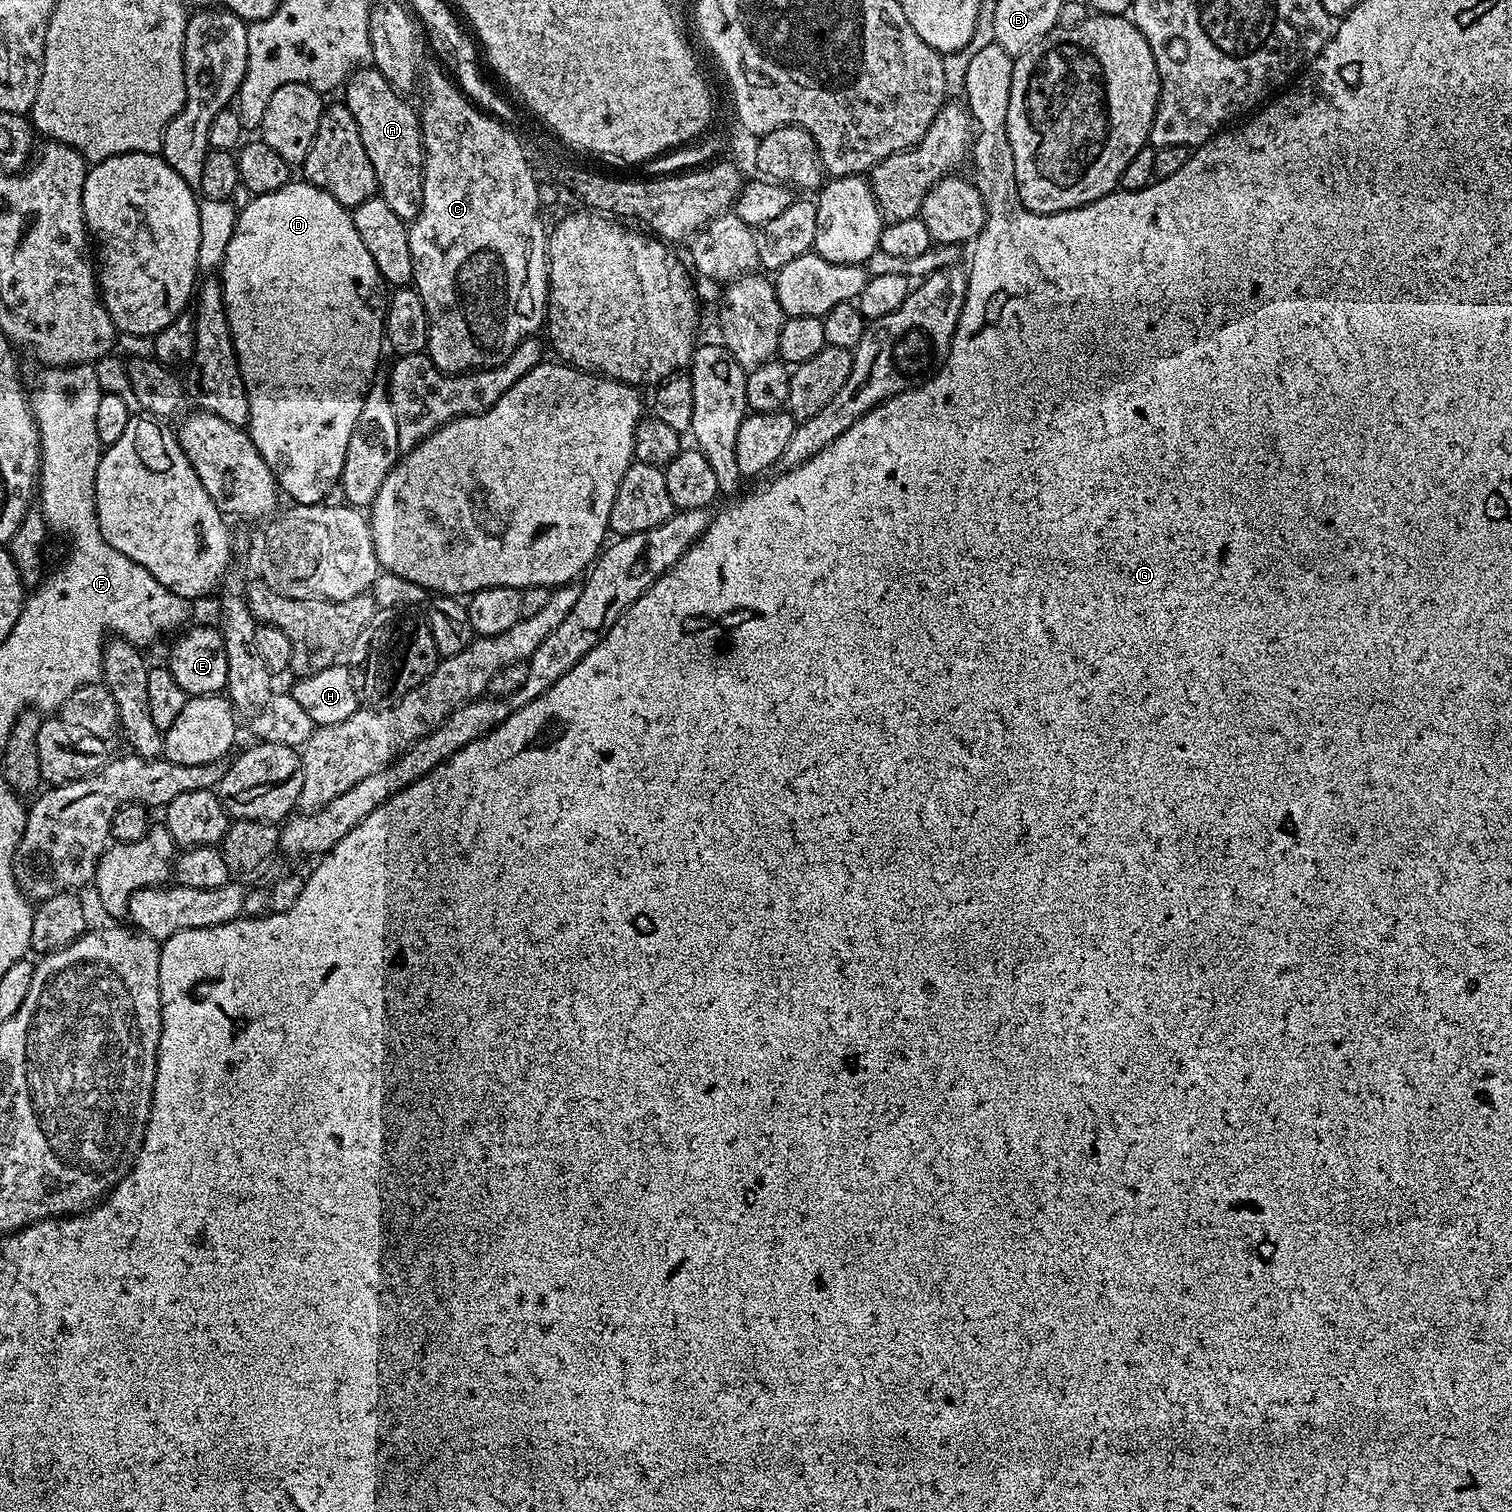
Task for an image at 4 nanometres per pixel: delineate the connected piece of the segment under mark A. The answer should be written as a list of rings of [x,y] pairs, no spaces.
[[[361,66],[348,77],[343,85],[342,102],[354,114],[354,122],[358,122],[358,134],[362,134],[362,146],[366,146],[366,154],[370,158],[370,166],[374,166],[378,194],[405,222],[415,220],[422,206],[422,186],[424,185],[424,133],[420,131],[420,117],[417,109],[407,104],[405,97],[382,78],[382,74],[371,66]]]

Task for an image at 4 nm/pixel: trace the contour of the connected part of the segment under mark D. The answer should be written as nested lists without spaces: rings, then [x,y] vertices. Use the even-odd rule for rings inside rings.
[[[289,182],[282,190],[274,190],[270,194],[252,196],[249,204],[239,209],[239,216],[234,226],[233,238],[226,247],[224,262],[218,271],[218,279],[224,285],[224,305],[230,322],[230,334],[234,342],[234,350],[238,358],[238,366],[242,370],[242,378],[248,395],[250,418],[246,425],[249,438],[254,442],[258,454],[270,466],[279,491],[289,496],[289,501],[298,504],[322,504],[339,485],[342,466],[346,462],[346,445],[350,442],[350,434],[354,430],[354,422],[362,411],[362,402],[368,393],[372,379],[378,374],[376,368],[380,364],[380,347],[384,348],[386,285],[378,274],[378,266],[374,266],[374,258],[366,251],[362,237],[352,221],[352,214],[338,203],[330,194],[307,182]]]

